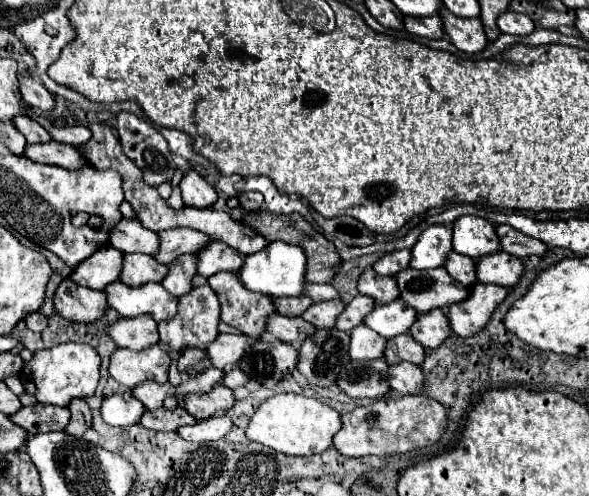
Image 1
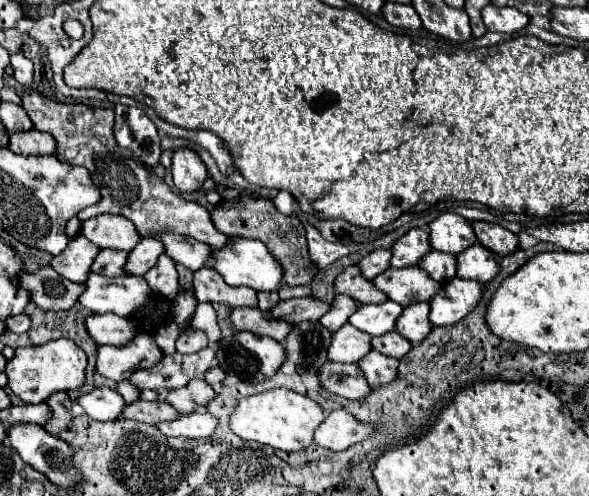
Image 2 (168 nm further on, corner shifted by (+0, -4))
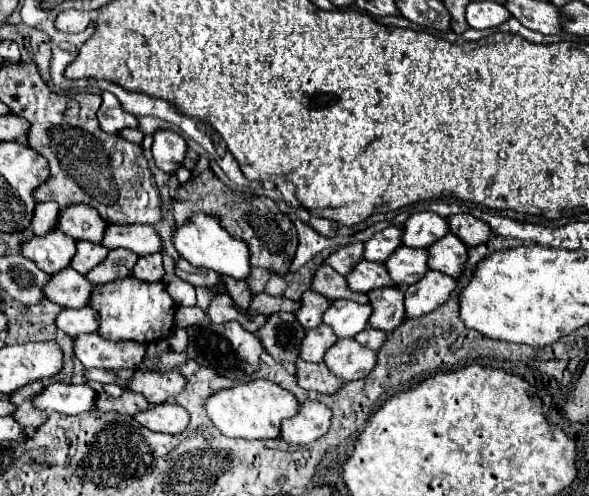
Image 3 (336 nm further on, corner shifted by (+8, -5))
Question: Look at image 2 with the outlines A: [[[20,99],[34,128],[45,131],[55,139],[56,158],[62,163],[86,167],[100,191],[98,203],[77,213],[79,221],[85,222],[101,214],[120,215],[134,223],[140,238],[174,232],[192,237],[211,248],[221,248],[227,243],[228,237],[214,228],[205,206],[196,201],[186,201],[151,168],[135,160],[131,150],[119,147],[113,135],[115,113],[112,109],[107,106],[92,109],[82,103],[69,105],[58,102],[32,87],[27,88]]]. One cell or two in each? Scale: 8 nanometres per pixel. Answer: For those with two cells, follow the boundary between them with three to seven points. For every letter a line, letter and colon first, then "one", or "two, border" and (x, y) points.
A: one

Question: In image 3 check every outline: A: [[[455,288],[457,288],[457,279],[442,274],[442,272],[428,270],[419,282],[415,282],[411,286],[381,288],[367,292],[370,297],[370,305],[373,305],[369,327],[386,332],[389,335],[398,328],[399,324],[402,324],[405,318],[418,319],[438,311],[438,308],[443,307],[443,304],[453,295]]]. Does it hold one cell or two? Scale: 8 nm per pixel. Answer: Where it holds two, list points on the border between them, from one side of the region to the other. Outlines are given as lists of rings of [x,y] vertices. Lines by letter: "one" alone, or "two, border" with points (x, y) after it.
A: two, border (403, 288), (404, 303), (406, 317)

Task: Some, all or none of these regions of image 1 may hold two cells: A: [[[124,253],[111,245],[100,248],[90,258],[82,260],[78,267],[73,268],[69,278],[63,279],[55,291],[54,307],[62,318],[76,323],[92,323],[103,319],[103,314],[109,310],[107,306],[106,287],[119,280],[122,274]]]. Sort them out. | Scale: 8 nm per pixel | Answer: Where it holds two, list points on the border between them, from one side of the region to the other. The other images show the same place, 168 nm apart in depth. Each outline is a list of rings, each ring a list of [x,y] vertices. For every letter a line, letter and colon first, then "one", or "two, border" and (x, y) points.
A: two, border (69, 277), (82, 286), (88, 286), (104, 292)

